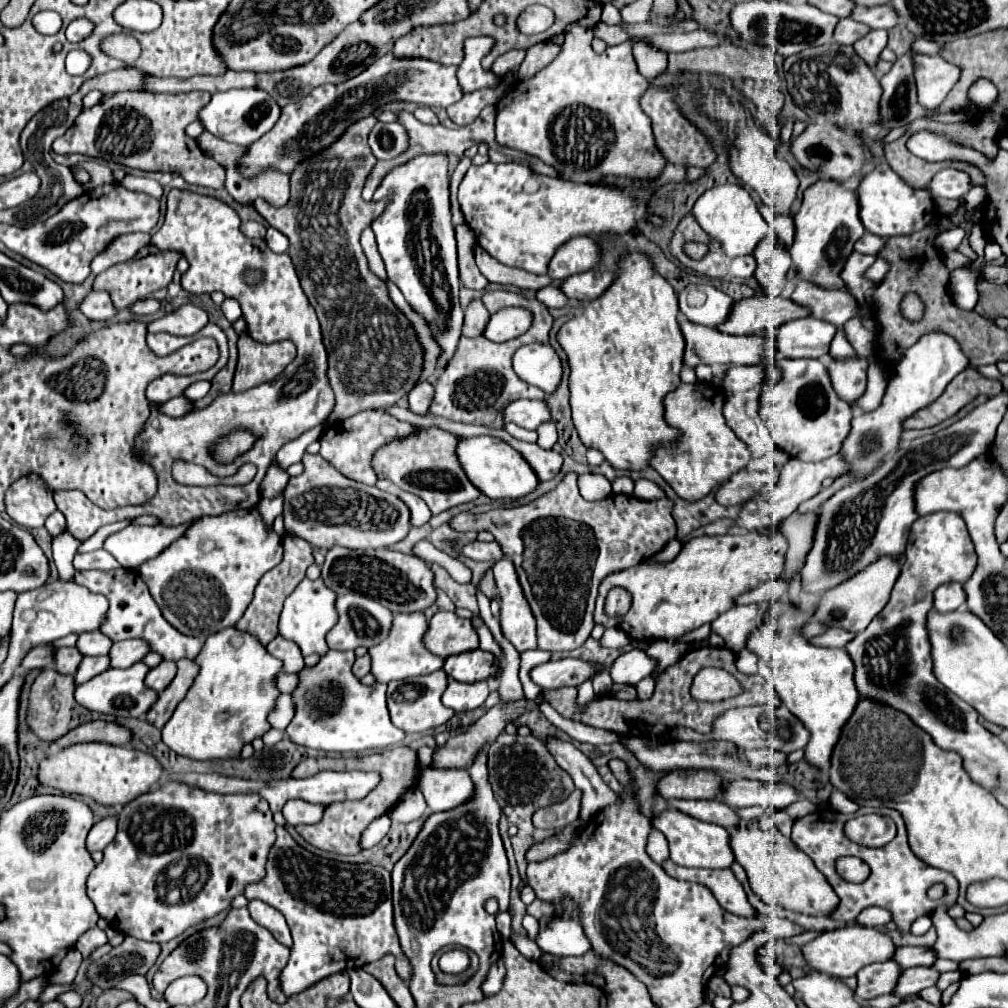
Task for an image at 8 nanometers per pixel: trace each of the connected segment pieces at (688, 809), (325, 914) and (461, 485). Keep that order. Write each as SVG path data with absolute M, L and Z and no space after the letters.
M669 800L669 806L703 822L725 826L729 832L743 820L721 800Z
M277 826L277 842L273 844L273 850L269 854L267 876L257 884L247 886L245 898L261 900L277 908L291 928L291 958L279 974L281 990L285 992L285 996L295 996L317 984L321 978L343 972L347 968L361 968L373 960L379 960L385 954L393 954L397 958L397 972L403 980L409 980L409 964L405 962L405 958L401 958L401 944L397 942L397 932L393 926L391 874L385 868L373 864L345 864L319 858L301 848L285 828Z
M425 428L425 434L421 434L421 438L405 438L405 442L393 442L393 446L377 450L373 468L377 470L379 478L387 478L401 490L417 494L427 502L433 514L439 514L457 504L473 502L481 496L481 492L471 484L457 460L457 444L459 438L449 432L439 428Z

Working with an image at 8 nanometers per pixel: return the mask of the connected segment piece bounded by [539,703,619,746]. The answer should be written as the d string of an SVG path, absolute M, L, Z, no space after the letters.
M544 703L539 706L539 710L557 729L567 733L573 740L590 743L594 746L612 744L619 741L619 736L614 732L565 719L556 710L546 706Z

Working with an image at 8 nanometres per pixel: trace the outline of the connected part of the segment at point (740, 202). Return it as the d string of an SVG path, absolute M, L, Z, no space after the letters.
M723 184L723 186L715 186L715 188L707 190L693 206L693 216L697 218L701 228L709 230L709 234L713 234L713 238L717 238L717 242L721 242L721 246L725 246L725 254L731 258L753 254L757 244L763 238L771 236L769 224L757 210L755 202L747 194L747 190L741 188L741 184Z

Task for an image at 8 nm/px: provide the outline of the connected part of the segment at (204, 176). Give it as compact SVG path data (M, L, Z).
M189 92L177 96L153 94L153 102L143 102L141 114L125 114L117 108L117 102L111 102L111 96L105 96L97 106L83 110L73 130L57 138L52 144L55 154L83 154L91 158L103 158L105 162L123 164L127 168L137 168L145 172L177 172L187 184L205 186L205 188L225 188L225 168L211 160L193 138L185 134L185 126L199 118L203 106L195 102L207 102L209 94Z

